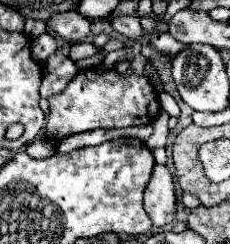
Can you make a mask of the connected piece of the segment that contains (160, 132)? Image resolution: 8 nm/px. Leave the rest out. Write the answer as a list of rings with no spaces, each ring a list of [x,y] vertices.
[[[160,109],[160,113],[158,113],[158,119],[154,119],[154,135],[148,139],[148,147],[164,147],[166,145],[166,137],[168,137],[168,119],[170,119],[170,115],[164,111],[164,109]]]

